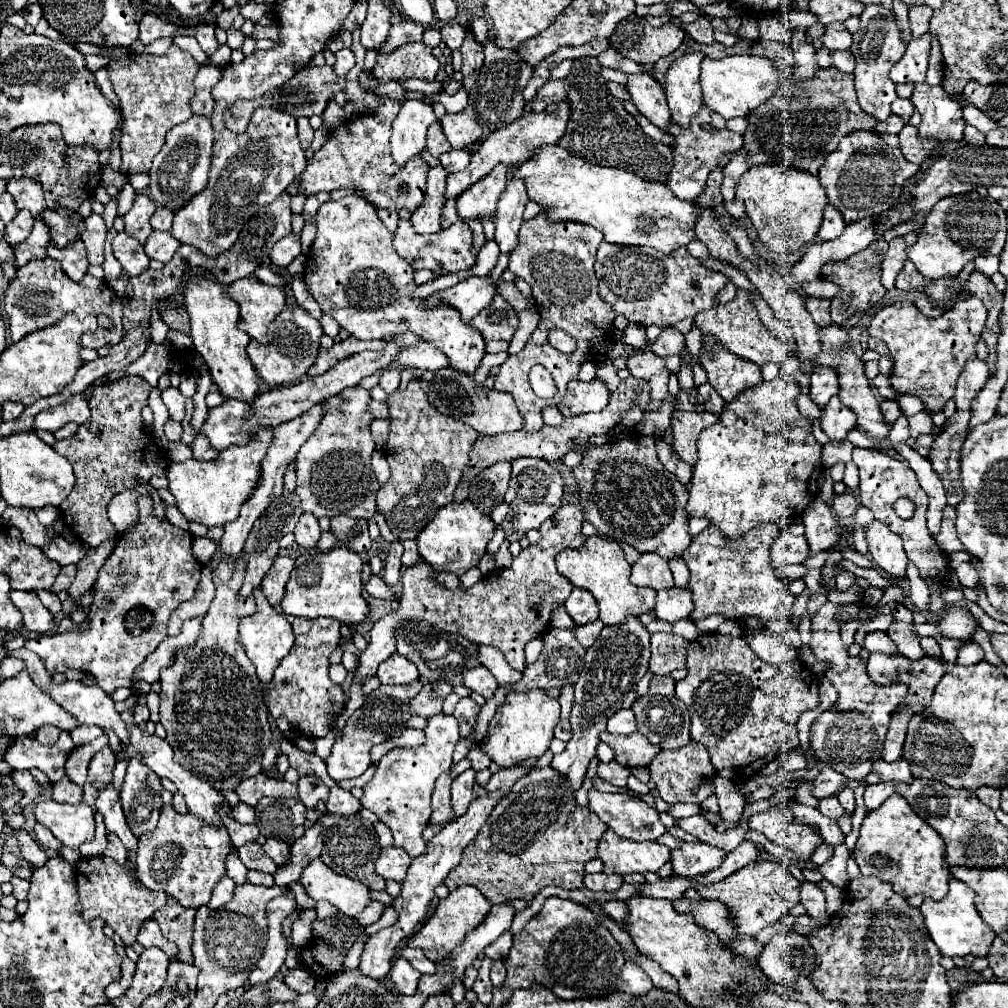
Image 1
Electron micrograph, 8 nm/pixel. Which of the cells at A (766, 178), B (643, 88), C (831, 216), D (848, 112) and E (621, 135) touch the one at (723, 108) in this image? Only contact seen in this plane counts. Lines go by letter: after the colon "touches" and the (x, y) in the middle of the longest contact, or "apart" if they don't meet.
A: apart
B: apart
C: apart
D: touches (753, 55)
E: apart

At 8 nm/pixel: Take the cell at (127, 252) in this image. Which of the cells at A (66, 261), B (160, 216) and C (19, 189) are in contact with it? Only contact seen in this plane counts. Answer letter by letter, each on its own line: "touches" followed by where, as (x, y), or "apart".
A: apart
B: apart
C: apart

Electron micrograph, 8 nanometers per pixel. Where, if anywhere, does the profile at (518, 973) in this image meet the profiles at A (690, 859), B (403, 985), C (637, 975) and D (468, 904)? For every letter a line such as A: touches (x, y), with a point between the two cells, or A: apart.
A: apart
B: apart
C: touches (620, 974)
D: apart

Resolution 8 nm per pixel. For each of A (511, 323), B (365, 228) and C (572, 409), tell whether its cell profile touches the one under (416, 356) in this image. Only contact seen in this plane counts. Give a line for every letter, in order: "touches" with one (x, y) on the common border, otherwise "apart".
A: apart
B: touches (439, 350)
C: apart

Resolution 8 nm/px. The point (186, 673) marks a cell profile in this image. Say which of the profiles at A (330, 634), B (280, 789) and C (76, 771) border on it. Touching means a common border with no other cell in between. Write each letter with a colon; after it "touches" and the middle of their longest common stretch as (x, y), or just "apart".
A: touches (266, 701)
B: touches (246, 778)
C: apart

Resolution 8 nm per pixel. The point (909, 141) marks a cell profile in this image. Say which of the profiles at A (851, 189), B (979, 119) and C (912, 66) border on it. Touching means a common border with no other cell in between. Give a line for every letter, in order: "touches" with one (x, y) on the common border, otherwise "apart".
A: touches (908, 160)
B: apart
C: apart

